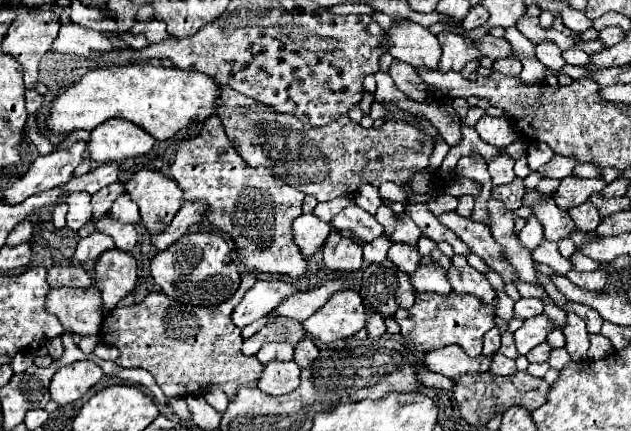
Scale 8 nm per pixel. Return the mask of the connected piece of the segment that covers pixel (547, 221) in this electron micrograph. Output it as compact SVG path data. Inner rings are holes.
M529 188L523 196L523 204L531 206L533 216L537 216L539 222L543 224L547 238L565 238L571 234L571 238L575 238L577 244L581 244L587 238L593 238L593 234L585 234L585 232L579 232L577 228L573 228L571 216L565 210L561 210L555 204L553 196L549 196L549 194L543 194L535 188Z

